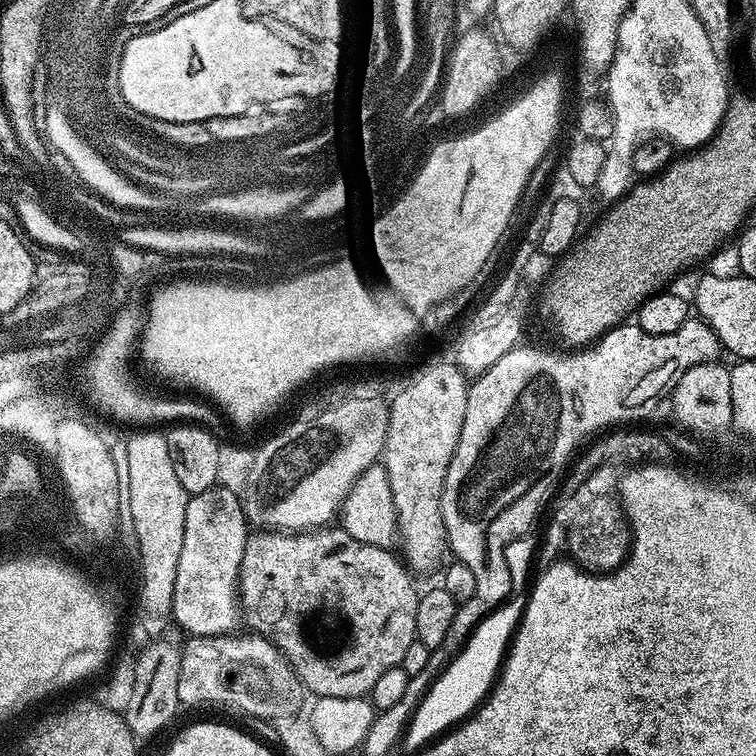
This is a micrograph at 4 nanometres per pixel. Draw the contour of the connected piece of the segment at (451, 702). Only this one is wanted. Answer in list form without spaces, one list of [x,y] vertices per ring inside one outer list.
[[[525,533],[511,540],[504,548],[506,566],[509,567],[511,574],[512,591],[516,595],[506,600],[478,624],[464,647],[449,661],[448,667],[425,692],[419,706],[413,709],[412,717],[402,737],[402,746],[404,744],[408,751],[419,753],[434,739],[467,719],[483,703],[495,685],[511,638],[519,627],[527,604],[527,599],[523,595],[519,596],[519,592],[525,591],[526,573],[530,570],[530,562],[536,550],[534,537],[533,533]]]

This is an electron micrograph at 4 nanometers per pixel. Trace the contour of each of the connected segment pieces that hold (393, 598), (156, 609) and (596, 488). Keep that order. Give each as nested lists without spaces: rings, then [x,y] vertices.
[[[325,526],[311,534],[285,534],[283,532],[263,531],[261,534],[252,534],[248,537],[248,545],[242,558],[240,567],[240,583],[238,591],[242,597],[242,616],[249,624],[251,631],[257,636],[263,636],[280,651],[288,665],[296,672],[298,679],[303,682],[313,697],[329,696],[330,698],[367,697],[371,693],[374,682],[386,674],[386,670],[401,667],[406,658],[408,649],[416,639],[416,623],[418,622],[418,602],[420,592],[412,581],[410,573],[404,569],[404,564],[395,556],[395,551],[378,546],[370,546],[366,542],[358,542],[349,532],[340,526]]]
[[[136,430],[132,440],[127,441],[129,458],[126,474],[129,476],[131,517],[135,519],[135,533],[139,548],[139,589],[140,601],[136,604],[136,620],[148,638],[163,637],[168,627],[173,627],[172,607],[174,606],[174,578],[178,574],[178,554],[182,554],[182,538],[186,530],[186,506],[188,492],[178,482],[177,471],[171,462],[167,438],[160,430]]]
[[[610,466],[594,470],[594,474],[587,476],[582,482],[582,486],[575,488],[571,493],[572,497],[553,514],[552,525],[548,528],[549,550],[556,552],[564,544],[565,550],[569,552],[567,555],[586,572],[610,574],[628,559],[630,551],[630,525],[625,517],[624,509],[614,493],[614,483],[616,480],[616,473],[614,474],[614,472],[615,469]]]

